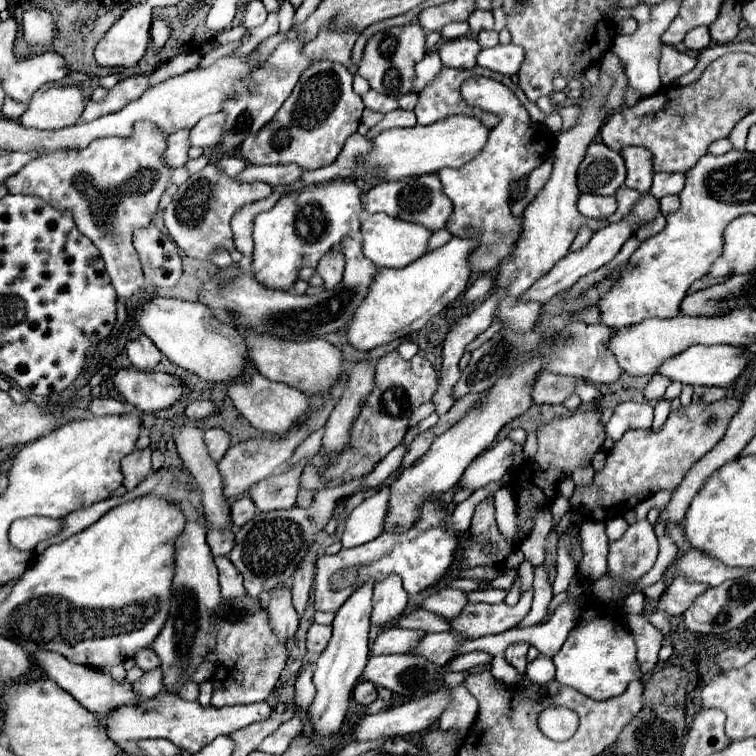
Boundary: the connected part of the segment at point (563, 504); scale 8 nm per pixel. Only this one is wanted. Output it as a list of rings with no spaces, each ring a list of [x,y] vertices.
[[[557,496],[557,498],[551,502],[549,510],[551,510],[551,514],[553,514],[553,526],[555,526],[555,524],[559,524],[559,520],[571,510],[571,506],[569,506],[569,500],[567,500],[567,498]]]

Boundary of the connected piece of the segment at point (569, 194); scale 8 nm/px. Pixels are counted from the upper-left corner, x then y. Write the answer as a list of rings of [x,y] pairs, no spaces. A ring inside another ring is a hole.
[[[601,72],[601,84],[593,86],[591,88],[591,98],[585,98],[581,102],[583,114],[581,114],[577,126],[567,130],[567,132],[557,134],[557,144],[555,144],[555,150],[553,150],[555,164],[553,164],[551,178],[545,184],[545,188],[539,192],[539,196],[525,208],[525,212],[523,212],[523,234],[521,234],[521,238],[519,238],[515,250],[513,250],[513,258],[503,262],[503,266],[499,270],[497,284],[495,284],[495,288],[499,288],[499,286],[507,288],[507,296],[499,302],[499,308],[497,308],[497,314],[499,314],[497,318],[501,322],[505,322],[503,330],[515,330],[515,332],[523,330],[523,332],[527,332],[527,330],[535,328],[541,306],[539,304],[515,304],[515,296],[519,296],[519,292],[525,292],[539,276],[543,276],[543,272],[547,272],[547,268],[551,268],[551,264],[555,264],[557,260],[567,256],[569,246],[575,240],[581,226],[590,224],[593,232],[596,232],[609,225],[608,222],[601,224],[597,219],[581,216],[575,208],[575,200],[579,198],[577,166],[579,166],[579,160],[583,160],[587,146],[595,140],[595,136],[597,136],[597,132],[603,124],[603,118],[599,116],[599,110],[603,106],[599,106],[599,102],[605,100],[605,96],[611,90],[611,84],[613,84],[611,76]]]

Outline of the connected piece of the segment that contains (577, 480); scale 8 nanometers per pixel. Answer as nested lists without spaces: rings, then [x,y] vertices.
[[[591,464],[587,466],[583,466],[578,470],[575,470],[571,476],[576,486],[587,486],[591,480],[593,480],[593,476],[595,471]]]

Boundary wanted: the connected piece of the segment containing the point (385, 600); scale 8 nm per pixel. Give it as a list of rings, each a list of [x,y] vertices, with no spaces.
[[[389,574],[385,580],[375,584],[371,624],[381,626],[399,618],[407,606],[409,594],[403,588],[403,580],[397,574]]]

